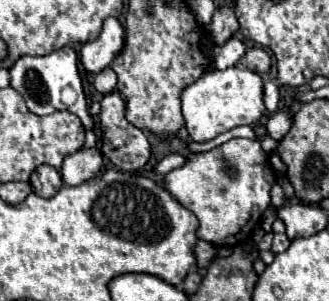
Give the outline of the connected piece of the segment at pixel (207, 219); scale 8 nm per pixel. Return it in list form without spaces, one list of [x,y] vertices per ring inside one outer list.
[[[231,139],[207,153],[193,153],[187,163],[165,175],[165,189],[199,219],[197,237],[217,247],[239,243],[239,231],[245,227],[245,237],[261,223],[265,209],[271,205],[269,191],[275,183],[273,167],[259,141]]]

